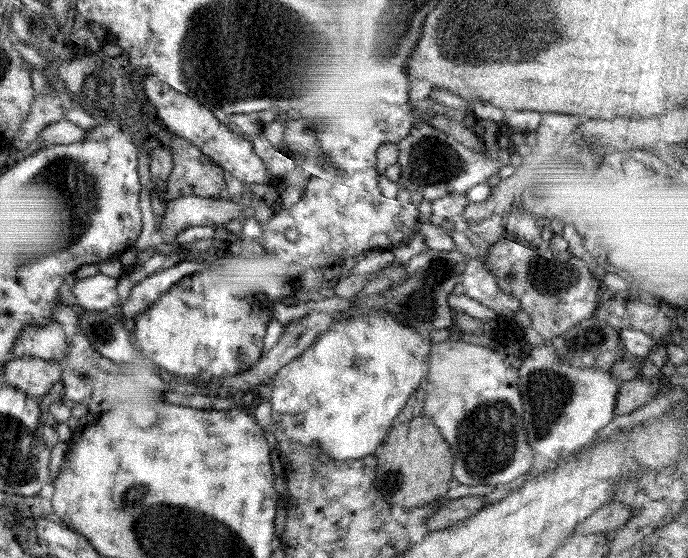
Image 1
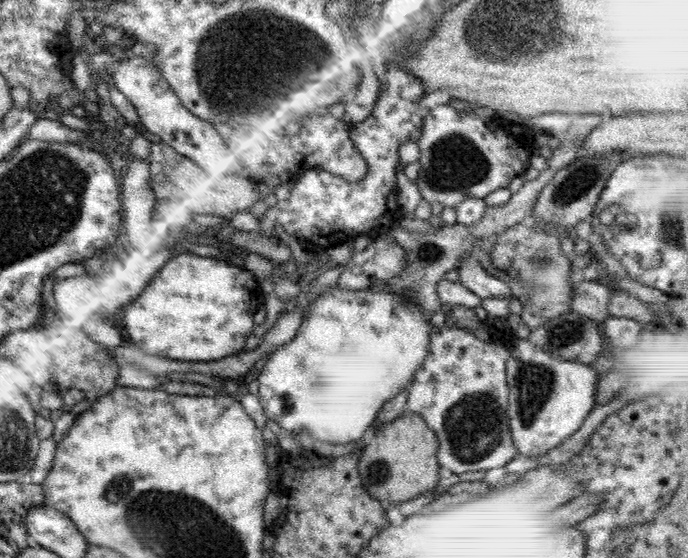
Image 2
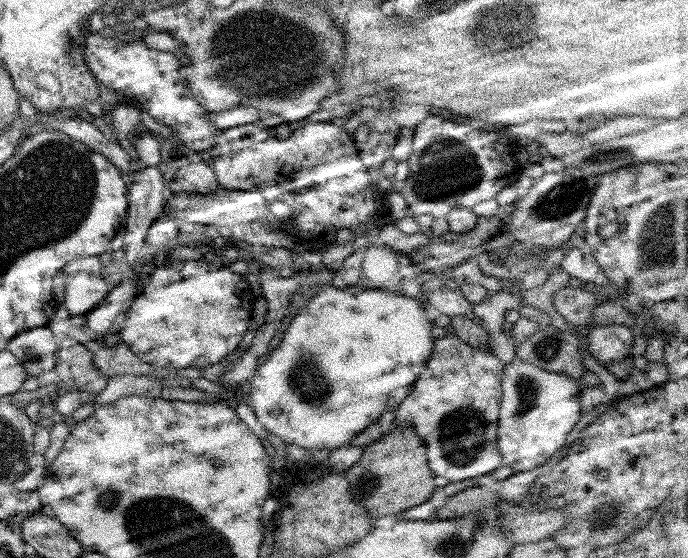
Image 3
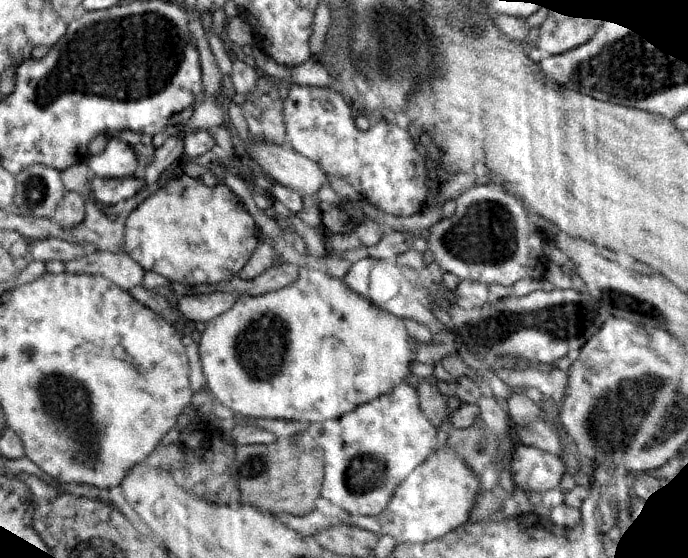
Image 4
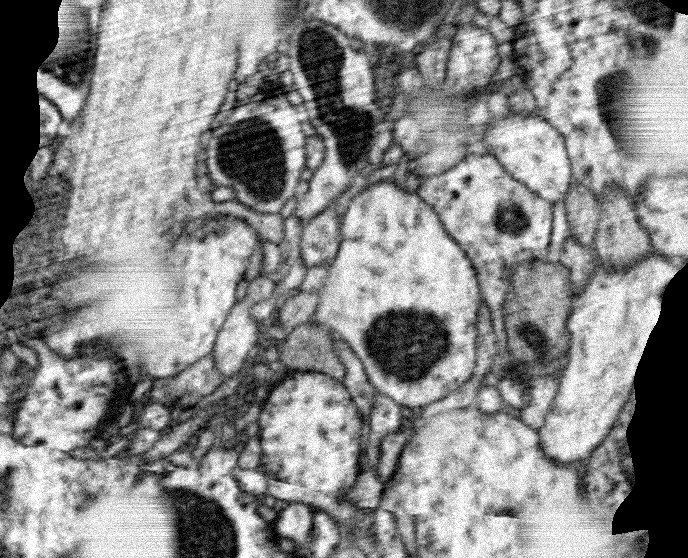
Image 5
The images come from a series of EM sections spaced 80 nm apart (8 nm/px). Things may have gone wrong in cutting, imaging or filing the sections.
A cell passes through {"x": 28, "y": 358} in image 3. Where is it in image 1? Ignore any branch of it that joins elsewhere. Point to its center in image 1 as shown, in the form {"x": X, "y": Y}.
{"x": 49, "y": 343}

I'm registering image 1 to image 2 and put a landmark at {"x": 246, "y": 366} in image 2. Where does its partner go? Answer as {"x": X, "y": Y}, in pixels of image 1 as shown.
{"x": 258, "y": 379}

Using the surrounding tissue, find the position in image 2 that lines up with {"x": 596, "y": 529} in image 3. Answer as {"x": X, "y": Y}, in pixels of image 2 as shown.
{"x": 602, "y": 523}

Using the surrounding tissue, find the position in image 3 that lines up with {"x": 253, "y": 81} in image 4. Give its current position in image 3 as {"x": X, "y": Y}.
{"x": 166, "y": 154}

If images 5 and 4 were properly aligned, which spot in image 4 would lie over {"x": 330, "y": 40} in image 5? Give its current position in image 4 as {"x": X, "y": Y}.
{"x": 575, "y": 333}

